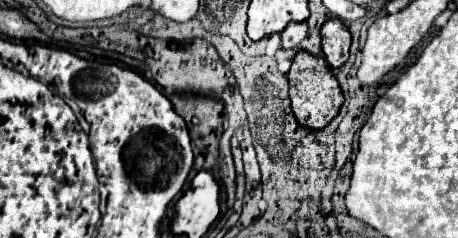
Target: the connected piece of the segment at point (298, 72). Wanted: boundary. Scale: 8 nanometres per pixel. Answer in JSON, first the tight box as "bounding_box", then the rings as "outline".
{"bounding_box":[289,49,343,129],"outline":[[[303,49],[297,51],[289,71],[289,95],[291,95],[291,107],[299,125],[309,129],[323,129],[339,113],[343,105],[341,87],[331,67],[327,65],[327,61],[321,55],[311,55]]]}

